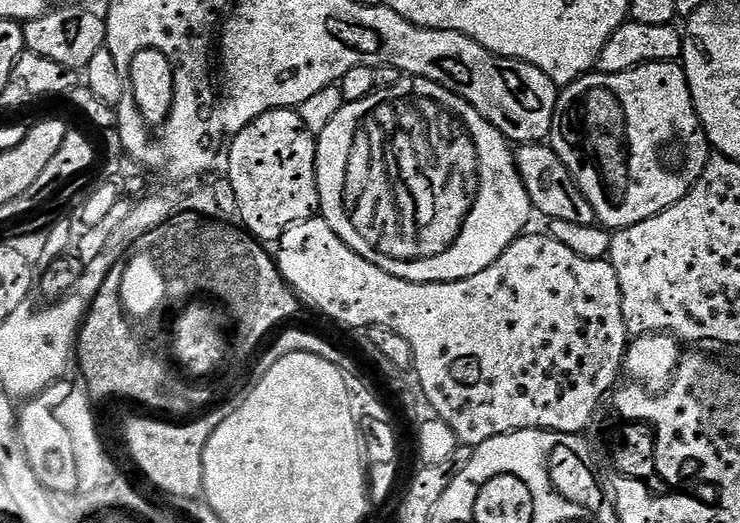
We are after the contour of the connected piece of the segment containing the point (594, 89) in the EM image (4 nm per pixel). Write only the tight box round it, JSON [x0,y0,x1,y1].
[550,62,710,230]

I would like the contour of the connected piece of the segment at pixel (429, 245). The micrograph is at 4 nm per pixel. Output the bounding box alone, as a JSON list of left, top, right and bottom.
[316,74,534,284]

